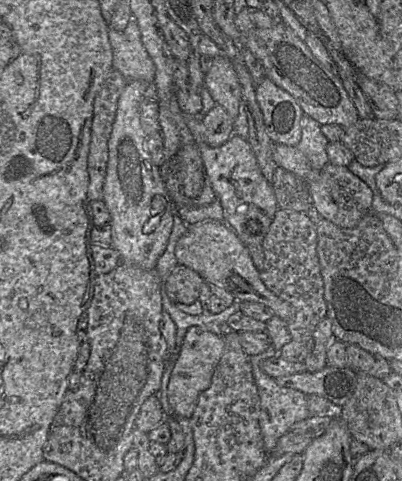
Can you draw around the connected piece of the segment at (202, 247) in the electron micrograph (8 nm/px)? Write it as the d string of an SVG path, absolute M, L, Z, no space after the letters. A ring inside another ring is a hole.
M204 220L188 227L186 233L176 244L175 256L178 264L193 269L201 275L205 282L224 288L236 300L264 304L272 310L274 315L284 321L289 321L294 316L293 307L265 286L247 246L224 221Z

